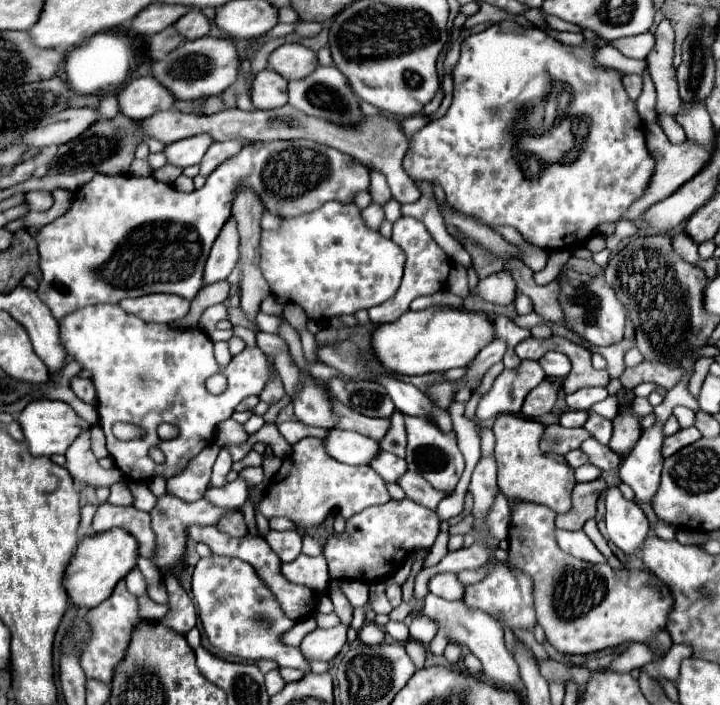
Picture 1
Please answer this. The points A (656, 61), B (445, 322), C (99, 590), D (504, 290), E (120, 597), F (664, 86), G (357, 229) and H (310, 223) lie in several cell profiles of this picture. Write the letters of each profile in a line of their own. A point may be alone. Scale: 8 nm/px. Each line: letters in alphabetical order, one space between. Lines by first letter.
A F
B
C
D
E
G H

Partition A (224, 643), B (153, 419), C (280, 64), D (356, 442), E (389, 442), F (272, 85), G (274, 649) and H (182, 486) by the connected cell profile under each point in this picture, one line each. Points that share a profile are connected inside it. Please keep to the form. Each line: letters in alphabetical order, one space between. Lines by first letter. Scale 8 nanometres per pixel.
A G
B
C
D
E
F
H

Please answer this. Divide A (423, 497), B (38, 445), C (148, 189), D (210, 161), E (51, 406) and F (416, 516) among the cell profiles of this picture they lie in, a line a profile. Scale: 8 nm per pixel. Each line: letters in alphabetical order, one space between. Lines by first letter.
A
B E
C
D
F

